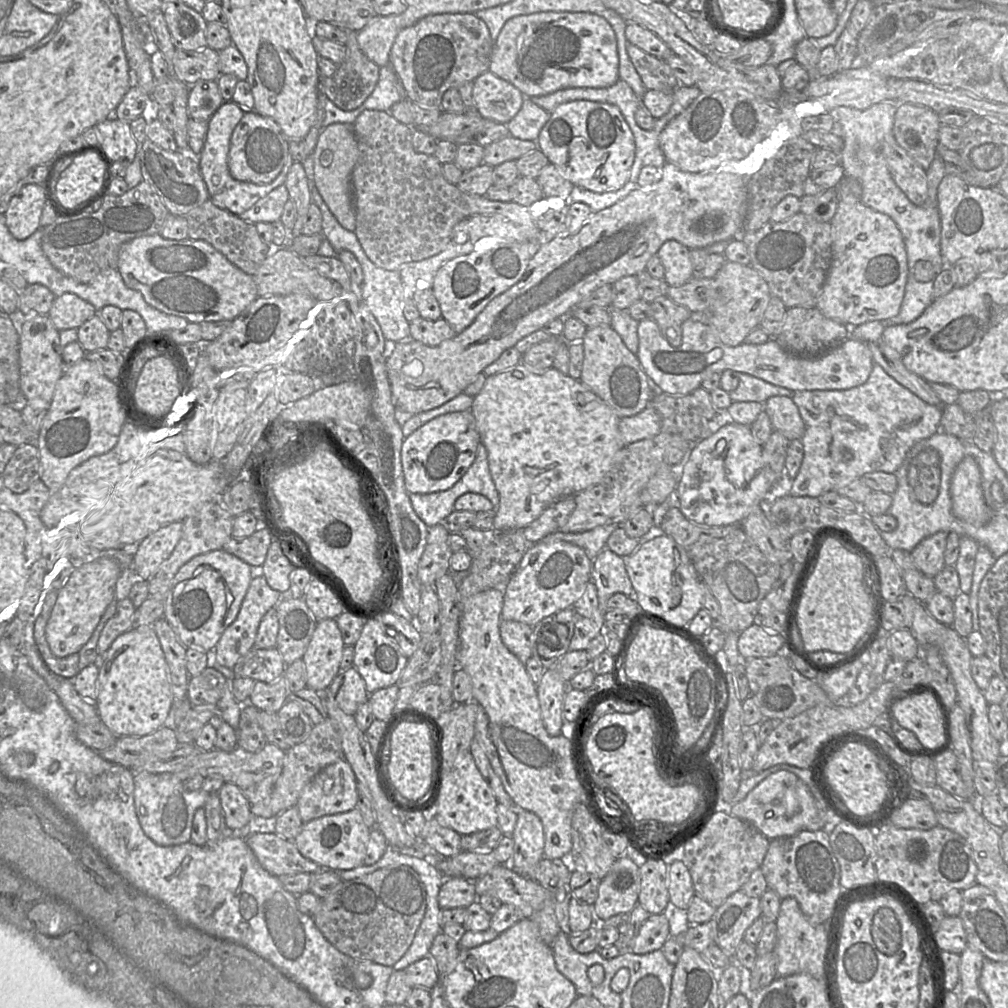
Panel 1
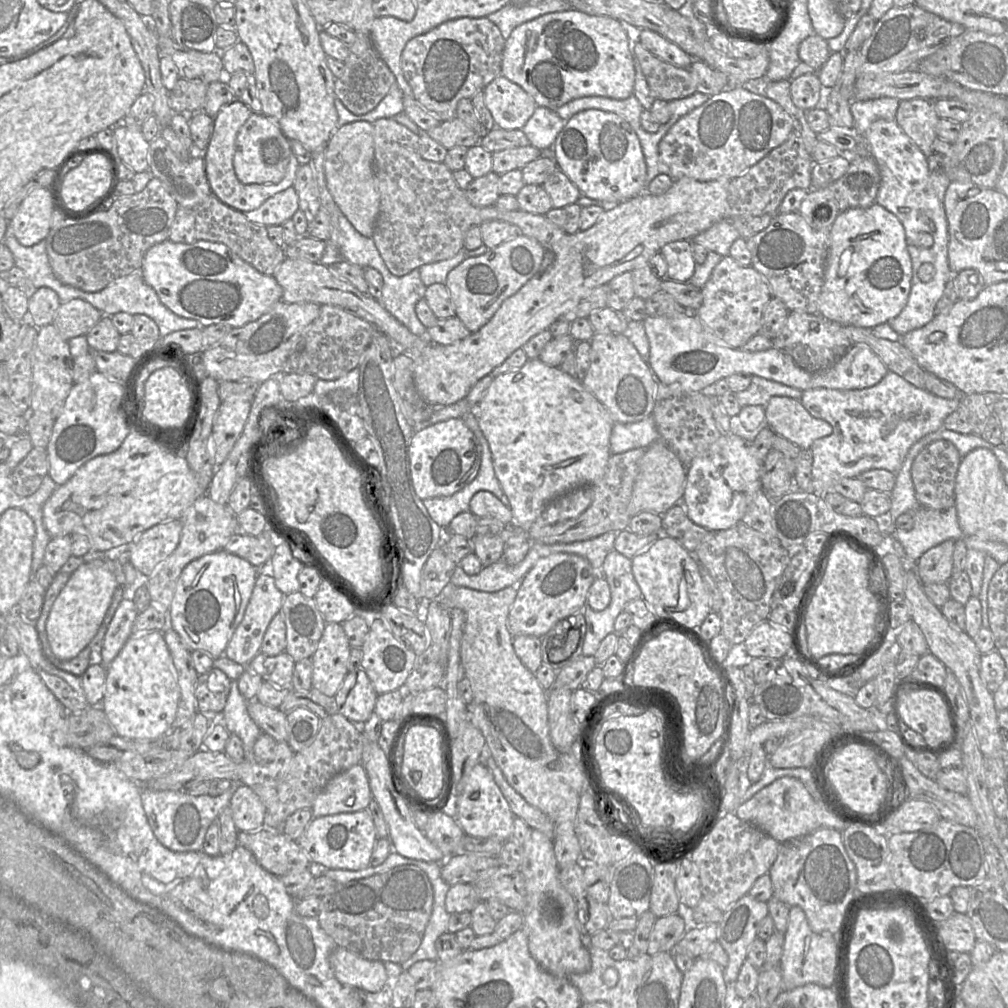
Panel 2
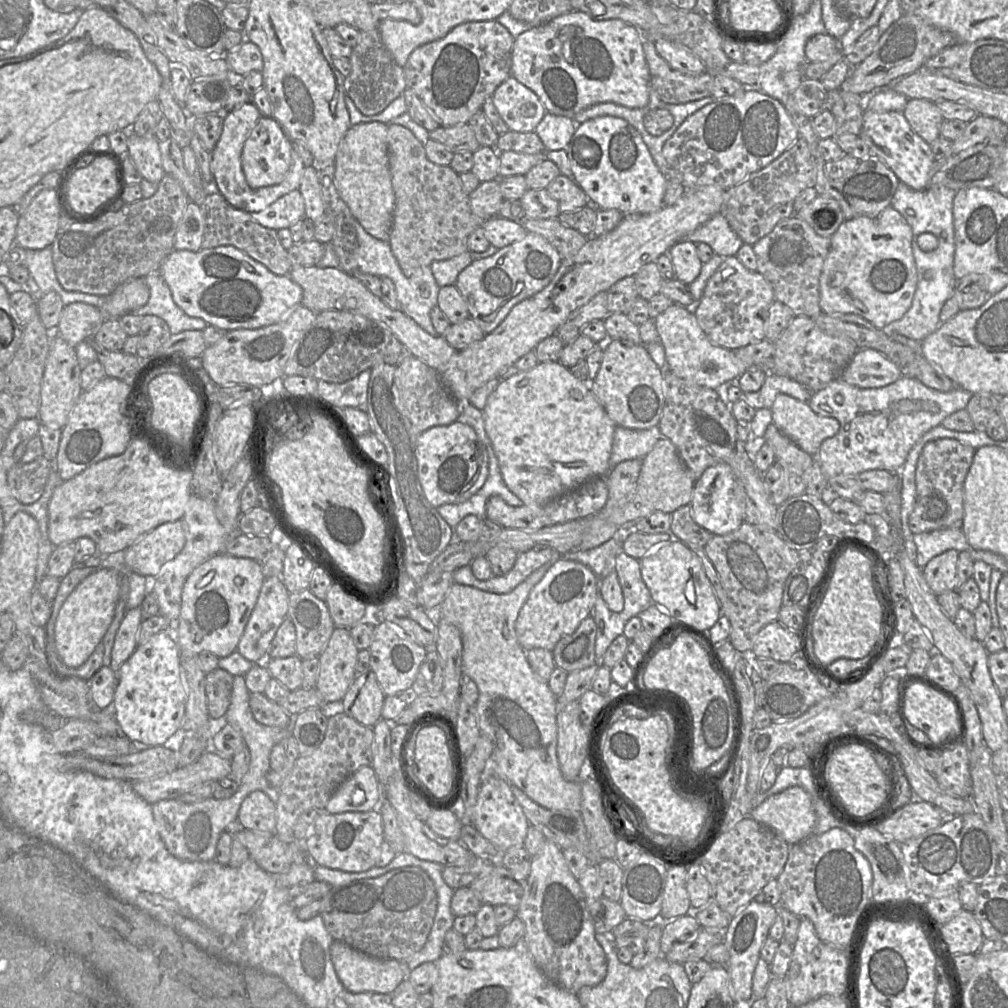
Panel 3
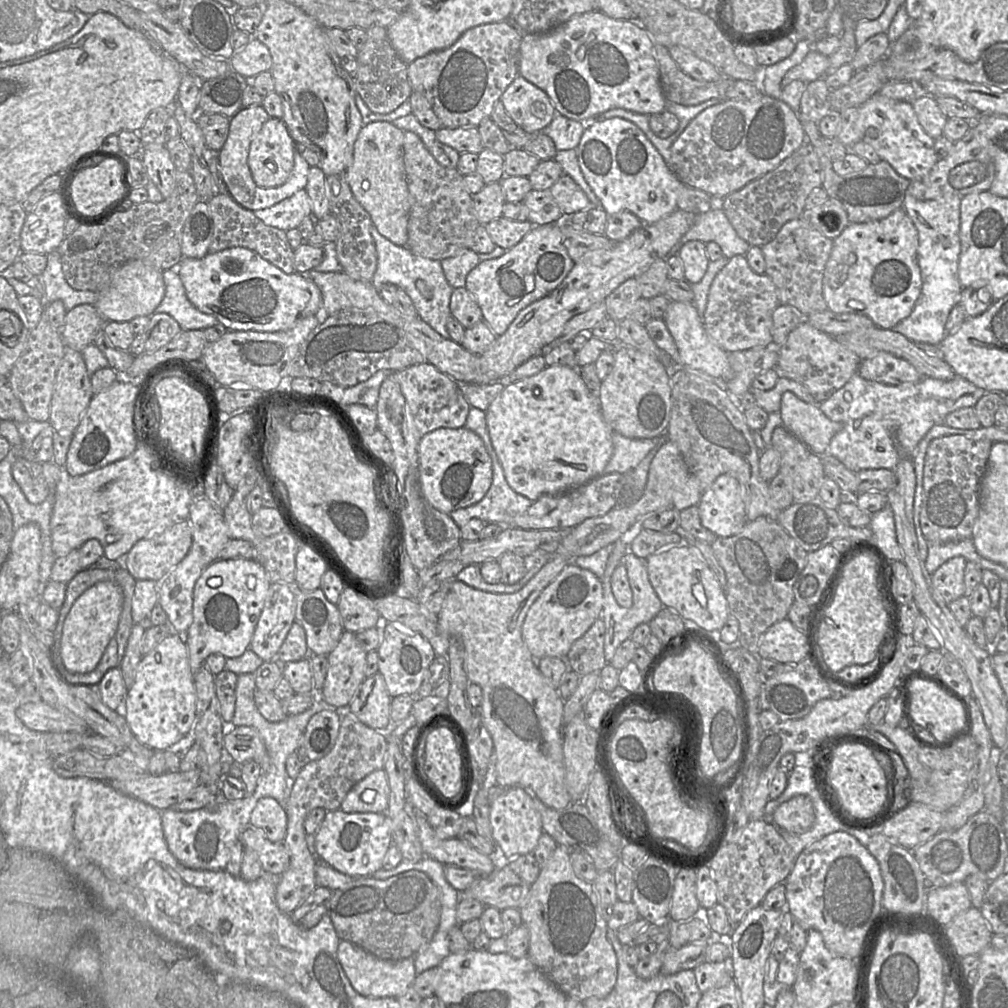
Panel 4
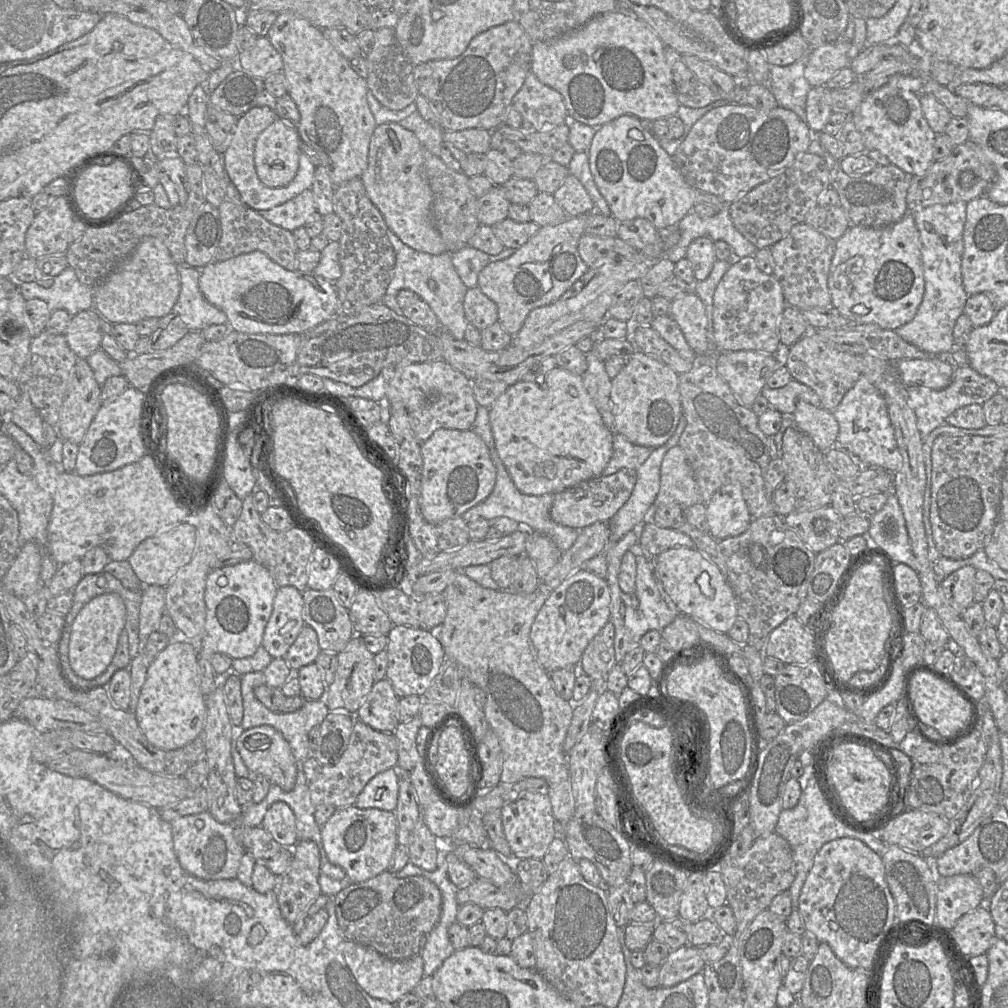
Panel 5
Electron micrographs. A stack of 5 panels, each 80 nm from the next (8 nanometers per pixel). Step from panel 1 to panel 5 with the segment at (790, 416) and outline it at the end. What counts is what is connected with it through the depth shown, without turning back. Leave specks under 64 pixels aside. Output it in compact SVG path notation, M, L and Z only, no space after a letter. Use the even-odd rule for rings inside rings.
M798 400L791 419L799 430L811 437L822 452L838 447L839 424L833 414L822 406Z

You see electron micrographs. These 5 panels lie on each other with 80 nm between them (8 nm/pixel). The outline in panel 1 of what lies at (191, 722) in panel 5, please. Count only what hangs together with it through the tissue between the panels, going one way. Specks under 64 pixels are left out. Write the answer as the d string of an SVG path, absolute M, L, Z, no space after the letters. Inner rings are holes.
M152 626L130 628L102 656L94 701L100 720L117 737L145 736L164 727L172 704L168 667L155 631Z

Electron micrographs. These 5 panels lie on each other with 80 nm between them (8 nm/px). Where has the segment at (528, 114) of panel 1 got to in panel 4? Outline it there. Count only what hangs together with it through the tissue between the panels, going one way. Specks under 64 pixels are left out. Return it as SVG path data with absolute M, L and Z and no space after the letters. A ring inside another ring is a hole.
M556 114L542 132L553 140L557 151L575 150L585 129L586 124Z

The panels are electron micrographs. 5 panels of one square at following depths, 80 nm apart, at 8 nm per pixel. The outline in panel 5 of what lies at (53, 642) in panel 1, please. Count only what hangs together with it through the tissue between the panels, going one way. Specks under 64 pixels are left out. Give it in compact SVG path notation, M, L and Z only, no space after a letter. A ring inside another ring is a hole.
M115 593L98 595L84 605L73 621L68 643L68 662L76 676L91 680L107 669L125 628L126 618L125 604L122 598Z

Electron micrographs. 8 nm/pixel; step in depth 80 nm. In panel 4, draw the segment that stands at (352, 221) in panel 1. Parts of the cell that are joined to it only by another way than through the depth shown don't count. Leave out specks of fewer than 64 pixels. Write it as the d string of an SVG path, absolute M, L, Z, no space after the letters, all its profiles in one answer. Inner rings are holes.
M371 122L360 130L354 144L353 162L344 173L355 199L369 213L377 231L395 245L405 246L410 209L403 163L404 131L392 122Z

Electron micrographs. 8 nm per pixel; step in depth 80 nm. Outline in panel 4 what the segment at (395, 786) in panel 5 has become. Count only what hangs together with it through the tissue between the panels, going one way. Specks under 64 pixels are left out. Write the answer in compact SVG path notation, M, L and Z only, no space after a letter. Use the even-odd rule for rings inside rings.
M384 769L371 772L346 795L340 810L347 813L386 813L390 787Z

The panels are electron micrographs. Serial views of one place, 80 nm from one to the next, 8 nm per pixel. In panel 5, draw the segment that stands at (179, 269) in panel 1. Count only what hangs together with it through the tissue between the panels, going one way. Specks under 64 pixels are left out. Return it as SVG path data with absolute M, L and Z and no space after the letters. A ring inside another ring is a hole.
M259 251L204 266L201 269L199 288L210 304L226 314L232 330L246 334L300 334L343 312L333 282L315 272L288 271Z

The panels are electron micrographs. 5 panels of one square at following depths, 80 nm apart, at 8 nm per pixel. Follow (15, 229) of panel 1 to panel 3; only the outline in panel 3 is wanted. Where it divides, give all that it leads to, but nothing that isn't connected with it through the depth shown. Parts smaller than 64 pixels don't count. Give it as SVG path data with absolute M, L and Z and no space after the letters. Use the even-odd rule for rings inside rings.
M54 189L39 192L27 209L19 215L15 244L26 250L40 250L51 246L60 228L60 217L64 216L59 196Z

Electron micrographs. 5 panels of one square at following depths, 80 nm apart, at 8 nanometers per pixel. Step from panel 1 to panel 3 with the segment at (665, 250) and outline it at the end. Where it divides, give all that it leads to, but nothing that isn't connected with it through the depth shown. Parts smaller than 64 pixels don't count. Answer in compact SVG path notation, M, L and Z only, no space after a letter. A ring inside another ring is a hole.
M687 240L678 241L671 246L667 254L673 264L675 279L689 285L698 277L703 263L698 257L695 243Z

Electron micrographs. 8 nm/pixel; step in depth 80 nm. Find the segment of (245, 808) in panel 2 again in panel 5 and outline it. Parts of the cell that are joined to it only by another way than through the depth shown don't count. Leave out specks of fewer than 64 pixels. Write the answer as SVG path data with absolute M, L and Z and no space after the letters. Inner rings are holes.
M279 801L270 805L261 827L285 847L293 847L298 841L295 814L285 802Z

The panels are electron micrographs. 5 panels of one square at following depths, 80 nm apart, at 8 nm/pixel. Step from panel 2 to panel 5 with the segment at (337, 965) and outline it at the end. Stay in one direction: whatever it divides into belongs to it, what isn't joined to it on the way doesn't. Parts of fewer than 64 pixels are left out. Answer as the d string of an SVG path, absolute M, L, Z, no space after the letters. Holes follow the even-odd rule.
M345 940L343 956L351 973L361 988L371 997L395 1004L404 995L413 992L423 976L424 962L421 955L405 960L390 960L371 947Z

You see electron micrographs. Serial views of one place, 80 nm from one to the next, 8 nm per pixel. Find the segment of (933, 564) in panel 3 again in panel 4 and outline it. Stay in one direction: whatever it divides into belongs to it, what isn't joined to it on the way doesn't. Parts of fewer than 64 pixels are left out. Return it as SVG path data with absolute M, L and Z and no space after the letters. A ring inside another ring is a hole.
M961 556L953 557L931 574L933 587L947 605L965 595L966 562L967 560Z

